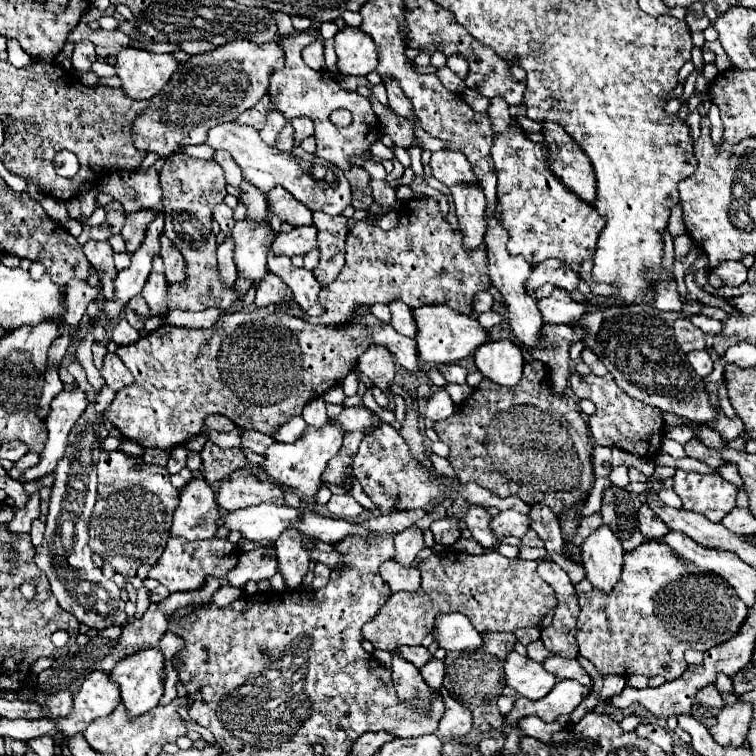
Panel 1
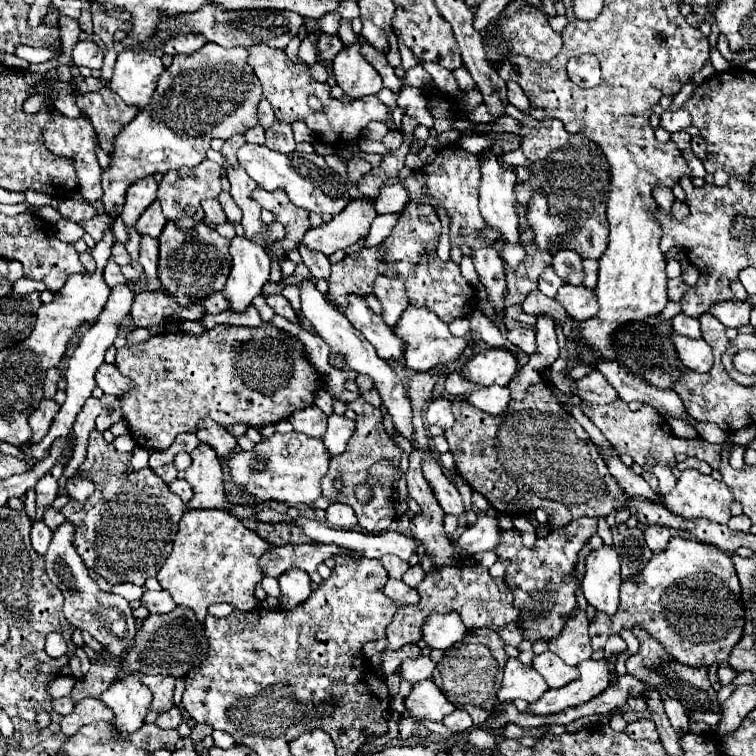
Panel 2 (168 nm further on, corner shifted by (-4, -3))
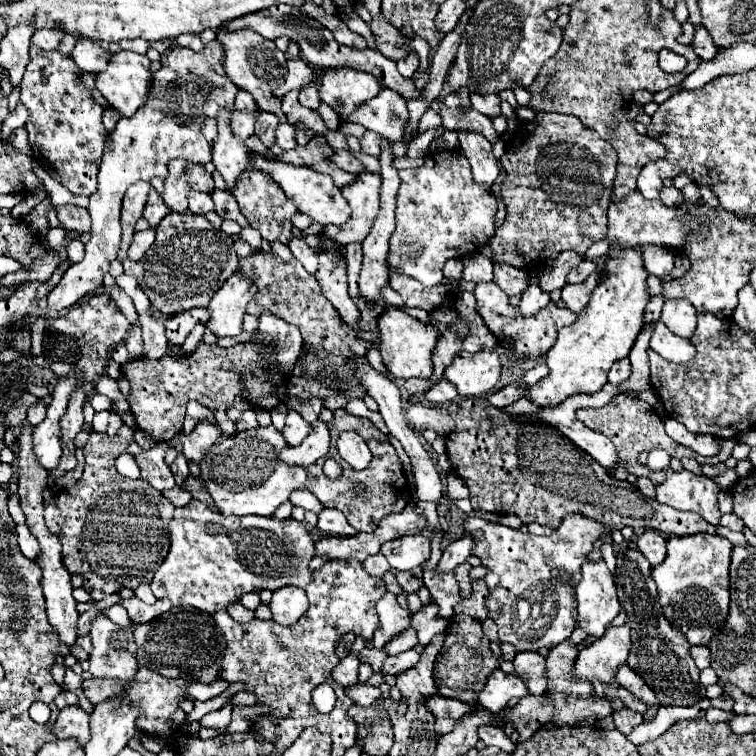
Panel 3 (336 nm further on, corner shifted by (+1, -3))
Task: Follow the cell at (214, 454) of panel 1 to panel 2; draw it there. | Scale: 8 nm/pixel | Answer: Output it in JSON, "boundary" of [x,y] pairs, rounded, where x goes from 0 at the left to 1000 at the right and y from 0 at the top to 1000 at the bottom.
{"boundary":[[[267,557],[267,560],[262,562],[259,578],[262,578],[267,586],[278,589],[278,591],[286,597],[288,607],[296,607],[299,602],[304,602],[304,599],[315,591],[312,578],[307,578],[296,565],[286,562],[283,557]]]}

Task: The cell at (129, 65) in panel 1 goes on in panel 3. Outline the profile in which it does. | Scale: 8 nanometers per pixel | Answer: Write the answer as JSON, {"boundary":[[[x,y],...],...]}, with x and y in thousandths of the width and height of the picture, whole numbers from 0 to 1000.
{"boundary":[[[157,67],[147,75],[147,86],[126,102],[128,120],[163,155],[173,155],[192,134],[200,112],[194,73]]]}

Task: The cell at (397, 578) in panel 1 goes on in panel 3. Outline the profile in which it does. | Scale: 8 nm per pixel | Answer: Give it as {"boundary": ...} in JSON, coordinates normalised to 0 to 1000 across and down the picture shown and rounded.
{"boundary":[[[509,784],[509,790],[499,795],[499,813],[501,829],[496,832],[493,840],[496,858],[507,858],[515,848],[520,848],[525,840],[544,829],[544,808],[528,803],[525,790],[520,784]]]}

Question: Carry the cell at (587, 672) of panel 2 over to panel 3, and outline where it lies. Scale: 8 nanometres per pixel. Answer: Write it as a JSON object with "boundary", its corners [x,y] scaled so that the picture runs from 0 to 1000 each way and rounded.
{"boundary":[[[832,827],[808,829],[800,843],[766,861],[761,874],[761,893],[779,901],[806,903],[813,896],[813,885],[829,874],[835,858]]]}

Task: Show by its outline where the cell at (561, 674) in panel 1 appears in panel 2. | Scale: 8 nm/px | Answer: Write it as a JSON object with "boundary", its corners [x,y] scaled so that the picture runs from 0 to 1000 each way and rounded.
{"boundary":[[[720,861],[717,866],[706,869],[704,882],[717,890],[717,896],[722,898],[722,903],[733,911],[733,909],[746,909],[757,901],[762,901],[767,896],[767,888],[762,882],[746,880],[746,874],[741,874],[741,869],[735,869],[728,861]]]}

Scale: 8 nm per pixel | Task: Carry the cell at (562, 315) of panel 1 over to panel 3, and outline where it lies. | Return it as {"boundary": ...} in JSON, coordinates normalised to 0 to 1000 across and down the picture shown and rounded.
{"boundary":[[[784,358],[774,374],[766,374],[766,377],[747,377],[745,380],[745,398],[747,403],[758,411],[758,414],[766,414],[782,396],[782,388],[784,382],[790,380],[792,374],[792,366],[795,366],[795,358]]]}

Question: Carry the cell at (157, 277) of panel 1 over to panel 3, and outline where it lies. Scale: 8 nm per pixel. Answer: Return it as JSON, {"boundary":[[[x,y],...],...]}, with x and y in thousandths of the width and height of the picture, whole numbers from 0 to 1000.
{"boundary":[[[197,303],[197,306],[181,306],[179,316],[173,321],[173,329],[171,329],[171,343],[181,345],[184,340],[189,340],[189,335],[200,327],[202,319],[205,319],[205,306],[202,303]]]}

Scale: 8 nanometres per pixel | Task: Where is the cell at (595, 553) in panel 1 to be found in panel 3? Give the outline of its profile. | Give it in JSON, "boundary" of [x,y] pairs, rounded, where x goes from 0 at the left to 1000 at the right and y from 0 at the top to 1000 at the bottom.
{"boundary":[[[800,742],[771,747],[771,766],[763,774],[763,824],[766,829],[792,845],[800,840],[803,827],[819,811],[813,769]]]}

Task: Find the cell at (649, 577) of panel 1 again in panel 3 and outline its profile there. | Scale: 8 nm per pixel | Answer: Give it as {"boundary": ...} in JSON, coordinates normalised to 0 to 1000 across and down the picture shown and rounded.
{"boundary":[[[919,705],[906,710],[885,710],[882,713],[882,737],[874,747],[864,750],[864,766],[869,771],[869,792],[882,811],[885,819],[896,819],[903,829],[903,840],[914,853],[935,853],[943,843],[946,832],[962,819],[964,806],[964,745],[967,745],[967,726],[970,721],[954,708],[938,705]]]}

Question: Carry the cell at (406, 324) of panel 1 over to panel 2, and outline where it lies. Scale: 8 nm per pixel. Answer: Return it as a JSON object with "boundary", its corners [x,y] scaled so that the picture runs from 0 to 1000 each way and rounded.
{"boundary":[[[500,366],[495,372],[495,390],[505,401],[505,422],[516,433],[524,433],[529,417],[540,406],[540,393],[534,388],[534,377],[529,377],[529,372],[519,372],[513,366]]]}

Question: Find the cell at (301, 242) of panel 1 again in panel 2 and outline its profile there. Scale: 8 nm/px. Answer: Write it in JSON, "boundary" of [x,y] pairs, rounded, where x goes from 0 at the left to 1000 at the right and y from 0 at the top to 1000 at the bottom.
{"boundary":[[[468,263],[460,269],[460,276],[439,287],[437,295],[405,306],[397,321],[413,332],[439,337],[442,332],[471,321],[476,313],[484,313],[497,284],[500,282],[487,263]]]}

